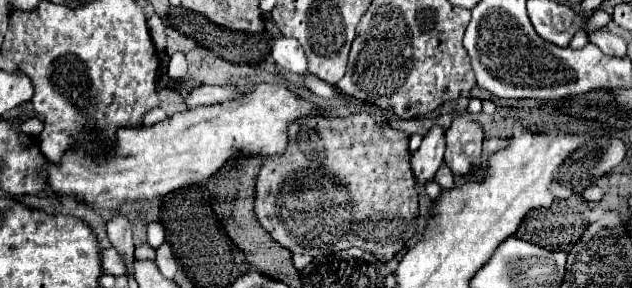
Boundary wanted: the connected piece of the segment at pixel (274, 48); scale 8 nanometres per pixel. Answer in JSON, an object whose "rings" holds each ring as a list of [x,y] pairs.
{"rings":[[[277,37],[271,45],[271,57],[275,63],[287,71],[305,75],[307,73],[307,59],[297,39],[289,37]]]}

